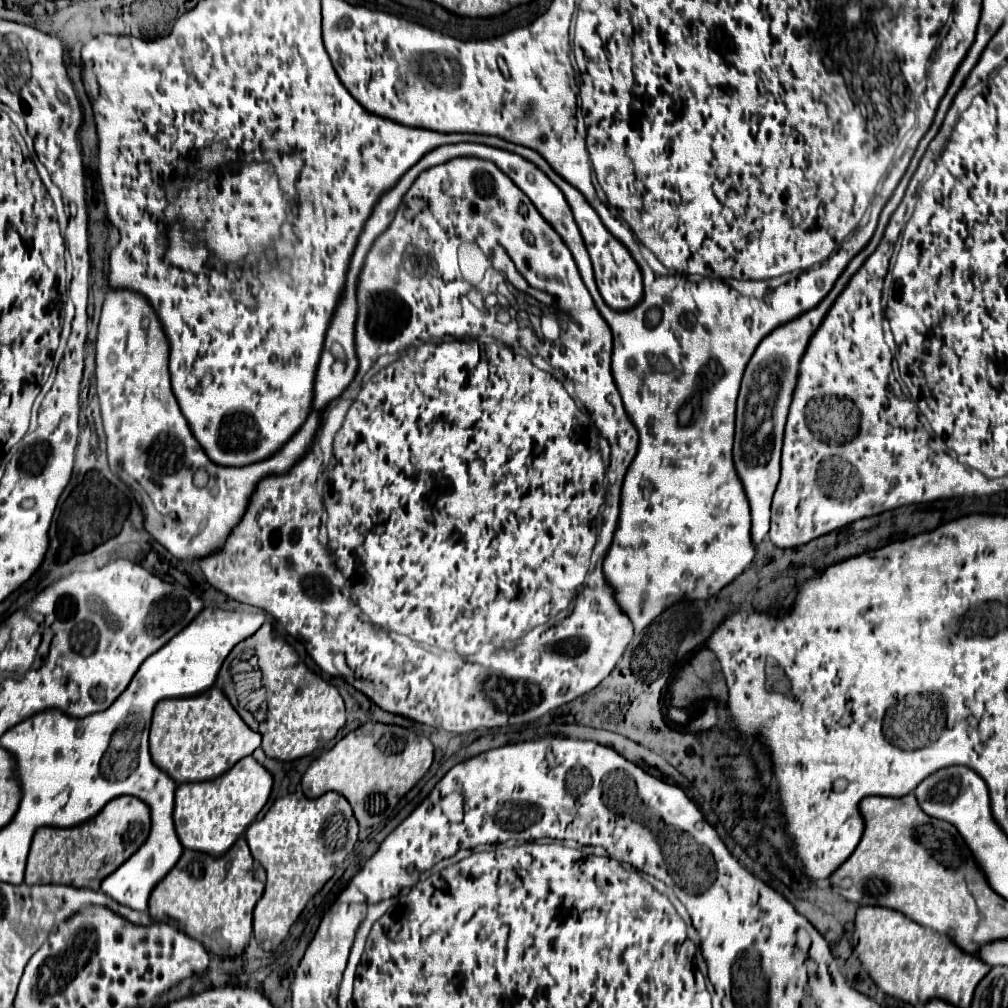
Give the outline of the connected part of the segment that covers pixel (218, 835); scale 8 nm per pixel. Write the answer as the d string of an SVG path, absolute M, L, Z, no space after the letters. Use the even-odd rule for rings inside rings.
M252 755L244 757L244 761L240 761L240 765L234 765L228 773L224 773L218 779L178 785L176 805L174 805L174 825L176 825L176 833L178 833L180 843L186 849L196 849L196 851L202 851L202 853L208 853L214 857L224 855L236 843L236 839L254 823L256 815L266 805L270 791L272 791L272 775Z

